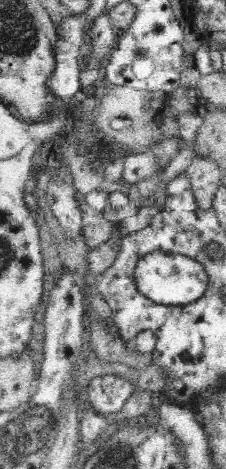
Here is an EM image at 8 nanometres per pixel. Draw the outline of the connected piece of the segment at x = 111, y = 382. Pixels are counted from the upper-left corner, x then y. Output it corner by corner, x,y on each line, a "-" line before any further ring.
119,373
98,375
87,387
88,403
111,420
134,391
134,383

